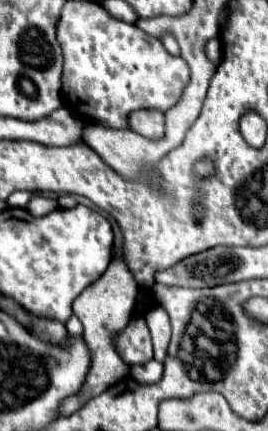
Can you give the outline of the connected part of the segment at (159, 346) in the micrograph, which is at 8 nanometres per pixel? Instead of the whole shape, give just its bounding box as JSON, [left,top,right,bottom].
[144,306,171,362]

